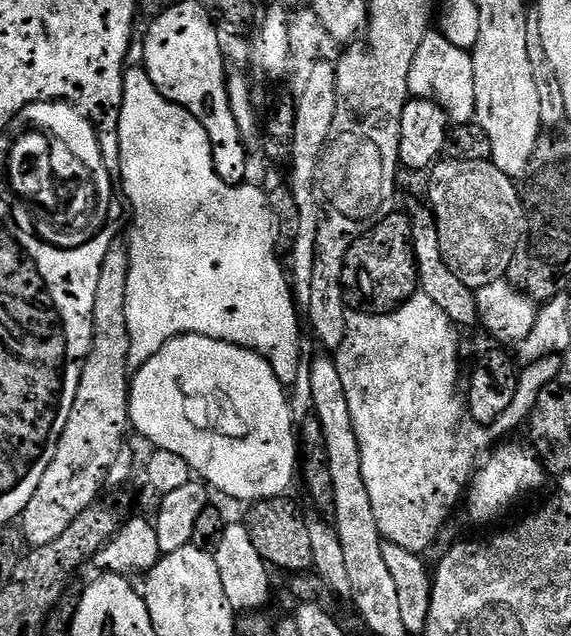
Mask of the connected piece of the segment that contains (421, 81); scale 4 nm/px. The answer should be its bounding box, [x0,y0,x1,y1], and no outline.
[408,30,476,125]

